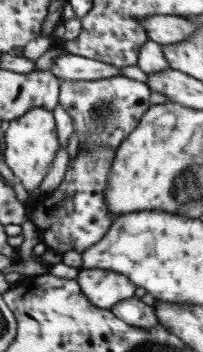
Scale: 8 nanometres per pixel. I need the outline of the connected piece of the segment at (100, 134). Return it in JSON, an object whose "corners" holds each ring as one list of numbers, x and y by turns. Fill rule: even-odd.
{"corners":[[123,75,92,81,59,80,59,104,72,119,79,148,86,150,94,150,99,146,116,150,139,125,144,112,151,109,150,93,146,82]]}

